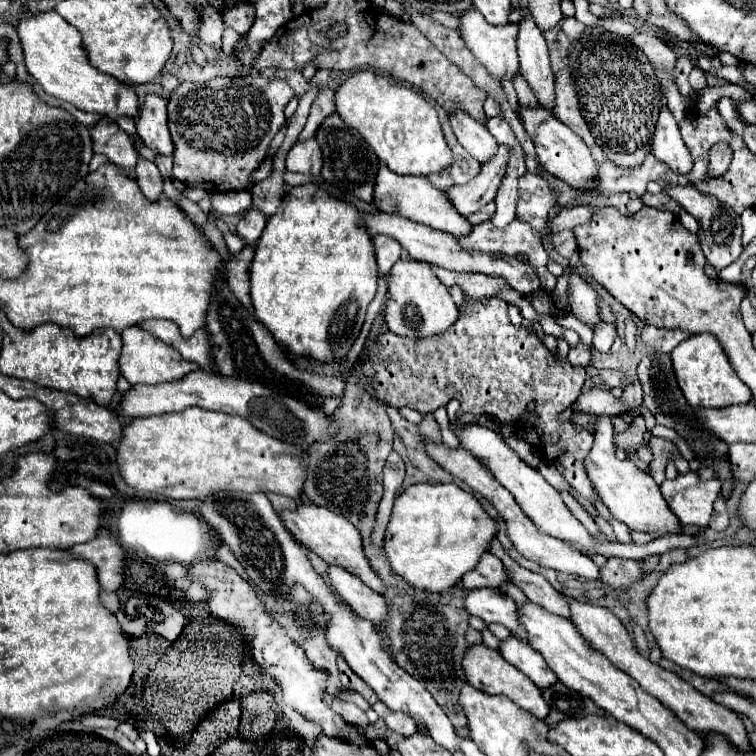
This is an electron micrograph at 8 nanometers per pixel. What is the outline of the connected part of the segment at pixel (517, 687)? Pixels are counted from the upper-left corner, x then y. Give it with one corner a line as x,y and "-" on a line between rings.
476,643
476,645
470,645
468,647
468,653
464,653
464,661
462,661
462,669
464,669
464,675
466,675
466,681
484,691
484,693
490,693
490,695
506,695
510,697
516,705
520,705
522,709
534,713
534,717
538,719
544,719
548,715
548,705
544,703
542,699
542,693
540,689
524,675
520,673
514,665
510,665
508,661
502,659
502,655
496,651
496,649
490,649
486,647
484,643

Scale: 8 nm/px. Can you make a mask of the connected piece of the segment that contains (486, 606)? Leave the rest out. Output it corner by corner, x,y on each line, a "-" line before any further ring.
488,587
470,589
470,591
466,589
462,601
464,609
470,615
476,615
486,623
502,623
512,631
512,635
526,641
526,633
516,619
516,603
508,595

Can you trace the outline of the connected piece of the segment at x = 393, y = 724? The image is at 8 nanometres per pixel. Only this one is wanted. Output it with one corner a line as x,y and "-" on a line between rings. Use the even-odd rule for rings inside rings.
376,701
374,705
376,713
386,721
386,727
400,733
400,735
414,735
418,731
418,725
404,713
398,713
398,711
390,711
384,703

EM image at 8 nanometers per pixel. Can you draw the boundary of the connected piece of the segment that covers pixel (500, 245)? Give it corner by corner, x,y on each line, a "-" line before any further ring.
488,221
480,223
472,227
472,233
468,233
468,237
458,237
458,243
466,251
502,251
506,255
524,253
534,269
546,267
550,261
550,257
542,257
542,243
538,241
532,227
522,221
512,221
506,229
496,229

